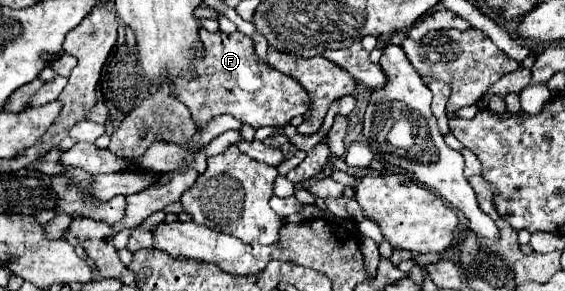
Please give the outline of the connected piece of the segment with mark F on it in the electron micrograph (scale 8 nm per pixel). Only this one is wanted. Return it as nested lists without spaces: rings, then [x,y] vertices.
[[[201,28],[199,40],[205,52],[201,54],[205,74],[197,74],[191,80],[177,78],[173,82],[173,94],[189,108],[191,120],[197,128],[203,128],[207,122],[221,114],[231,114],[255,130],[263,126],[283,126],[309,109],[307,90],[295,78],[285,76],[283,72],[271,68],[267,62],[259,60],[249,36],[241,32],[211,34]]]

